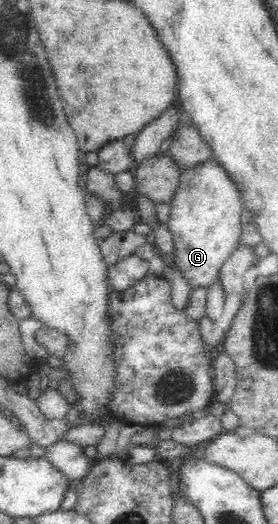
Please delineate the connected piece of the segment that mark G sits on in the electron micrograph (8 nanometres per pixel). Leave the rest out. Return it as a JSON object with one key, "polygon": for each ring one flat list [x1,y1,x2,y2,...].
{"polygon":[[214,158,201,164,185,168,180,175,180,184,170,203,169,231,173,234,175,250,173,256,177,270,183,274,191,289,209,289,213,280,219,276,220,268,227,255,235,248,241,236,242,199,237,186,228,173]]}

